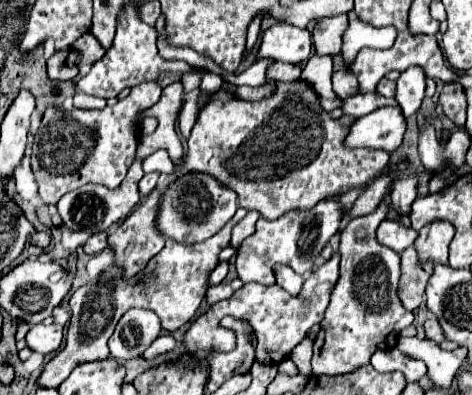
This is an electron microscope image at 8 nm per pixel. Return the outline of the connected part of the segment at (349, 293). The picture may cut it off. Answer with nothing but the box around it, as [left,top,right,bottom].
[311,202,413,376]

